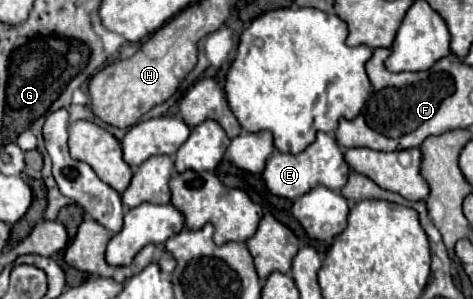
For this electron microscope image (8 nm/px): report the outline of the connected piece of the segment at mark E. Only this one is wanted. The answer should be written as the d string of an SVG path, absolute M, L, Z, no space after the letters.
M320 131L316 135L316 141L312 145L308 145L298 155L278 153L276 151L268 159L266 169L262 173L262 179L264 179L264 183L266 183L266 187L268 187L268 191L272 195L278 195L278 197L284 197L284 199L294 199L294 197L304 195L306 191L310 191L316 185L324 185L324 187L328 187L332 191L340 191L346 185L348 173L350 173L350 167L346 165L342 149L338 147L338 143L334 141L332 135Z

